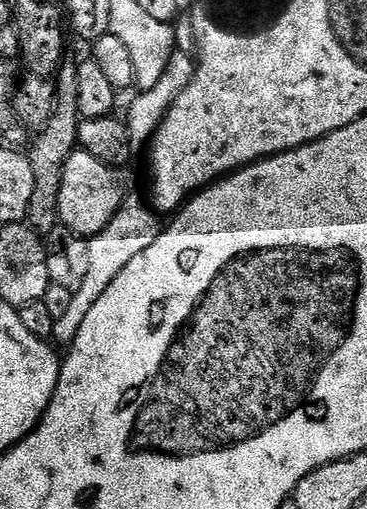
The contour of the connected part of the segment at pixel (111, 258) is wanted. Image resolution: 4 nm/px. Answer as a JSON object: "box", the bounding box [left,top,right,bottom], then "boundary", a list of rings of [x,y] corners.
{"box":[52,201,164,344],"boundary":[[[123,201],[110,223],[89,239],[88,274],[80,288],[73,293],[74,299],[72,304],[68,304],[68,312],[64,312],[64,316],[55,321],[52,337],[54,342],[69,344],[76,340],[80,324],[84,324],[84,316],[92,312],[92,304],[96,304],[96,300],[104,296],[108,284],[112,284],[112,280],[116,280],[116,276],[120,276],[120,272],[124,272],[124,268],[128,268],[128,264],[132,264],[132,260],[136,260],[136,256],[140,256],[144,248],[152,248],[152,244],[162,233],[164,226],[163,223],[158,223],[159,215],[145,201],[142,202]]]}

